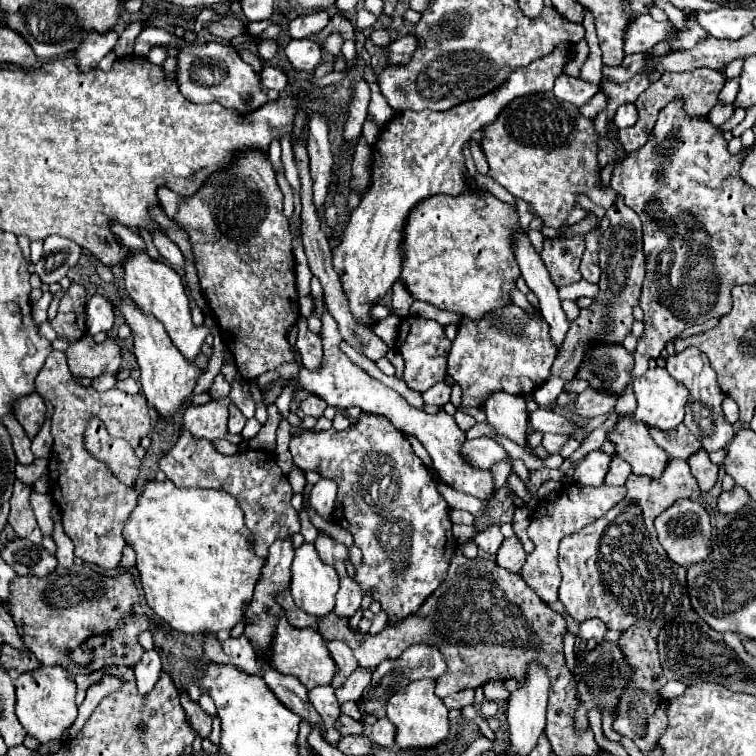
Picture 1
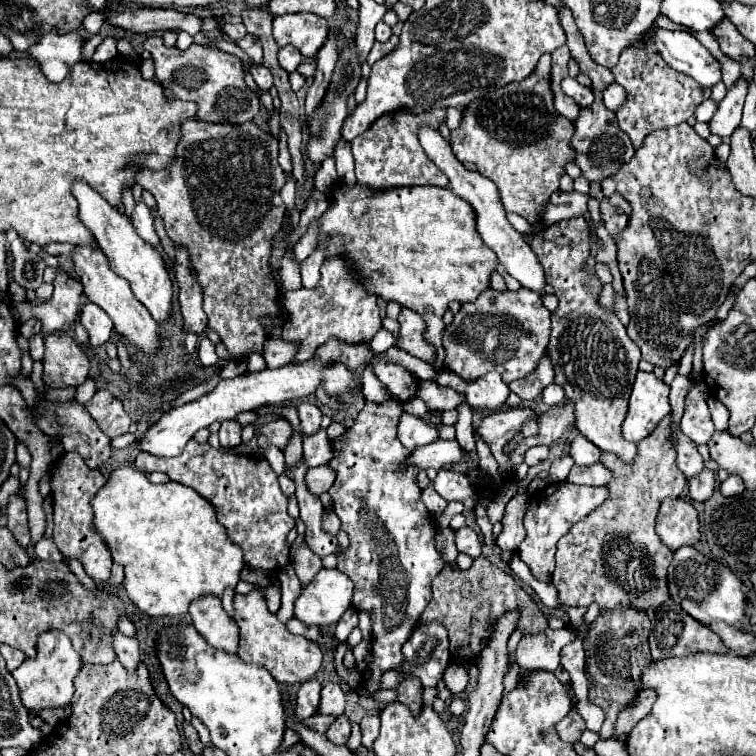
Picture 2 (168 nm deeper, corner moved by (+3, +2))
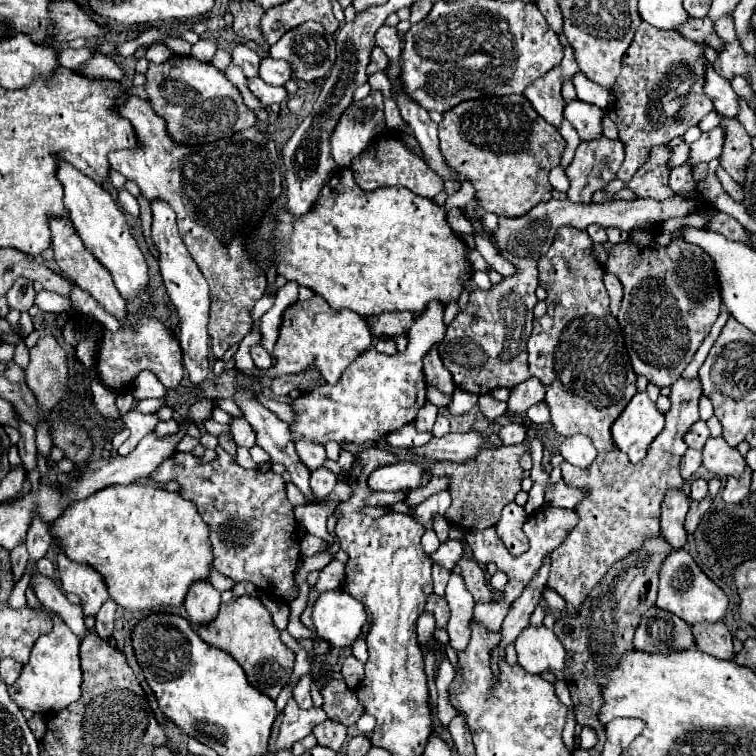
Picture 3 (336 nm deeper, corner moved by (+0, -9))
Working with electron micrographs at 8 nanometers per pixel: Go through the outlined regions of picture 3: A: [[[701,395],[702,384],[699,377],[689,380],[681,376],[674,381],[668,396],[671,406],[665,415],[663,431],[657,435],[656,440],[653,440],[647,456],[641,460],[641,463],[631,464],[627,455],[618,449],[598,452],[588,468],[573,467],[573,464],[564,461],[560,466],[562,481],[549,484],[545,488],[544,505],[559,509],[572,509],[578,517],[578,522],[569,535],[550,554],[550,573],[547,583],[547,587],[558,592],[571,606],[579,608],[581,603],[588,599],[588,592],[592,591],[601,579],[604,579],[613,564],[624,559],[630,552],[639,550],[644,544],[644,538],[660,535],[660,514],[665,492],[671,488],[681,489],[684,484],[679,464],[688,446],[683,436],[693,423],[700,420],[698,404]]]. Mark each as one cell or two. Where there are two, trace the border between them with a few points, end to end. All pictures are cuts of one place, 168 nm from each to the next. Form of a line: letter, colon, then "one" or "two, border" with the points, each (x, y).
A: two, border (561, 481), (573, 487), (576, 486), (583, 493), (583, 498), (572, 509)

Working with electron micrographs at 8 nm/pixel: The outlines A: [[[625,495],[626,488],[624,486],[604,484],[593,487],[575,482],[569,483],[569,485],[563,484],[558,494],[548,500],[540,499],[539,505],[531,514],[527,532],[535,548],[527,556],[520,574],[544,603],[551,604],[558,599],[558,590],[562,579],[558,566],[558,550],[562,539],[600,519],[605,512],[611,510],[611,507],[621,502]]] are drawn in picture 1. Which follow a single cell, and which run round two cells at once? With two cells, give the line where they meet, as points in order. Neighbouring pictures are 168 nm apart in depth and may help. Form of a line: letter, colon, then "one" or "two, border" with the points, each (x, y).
A: one

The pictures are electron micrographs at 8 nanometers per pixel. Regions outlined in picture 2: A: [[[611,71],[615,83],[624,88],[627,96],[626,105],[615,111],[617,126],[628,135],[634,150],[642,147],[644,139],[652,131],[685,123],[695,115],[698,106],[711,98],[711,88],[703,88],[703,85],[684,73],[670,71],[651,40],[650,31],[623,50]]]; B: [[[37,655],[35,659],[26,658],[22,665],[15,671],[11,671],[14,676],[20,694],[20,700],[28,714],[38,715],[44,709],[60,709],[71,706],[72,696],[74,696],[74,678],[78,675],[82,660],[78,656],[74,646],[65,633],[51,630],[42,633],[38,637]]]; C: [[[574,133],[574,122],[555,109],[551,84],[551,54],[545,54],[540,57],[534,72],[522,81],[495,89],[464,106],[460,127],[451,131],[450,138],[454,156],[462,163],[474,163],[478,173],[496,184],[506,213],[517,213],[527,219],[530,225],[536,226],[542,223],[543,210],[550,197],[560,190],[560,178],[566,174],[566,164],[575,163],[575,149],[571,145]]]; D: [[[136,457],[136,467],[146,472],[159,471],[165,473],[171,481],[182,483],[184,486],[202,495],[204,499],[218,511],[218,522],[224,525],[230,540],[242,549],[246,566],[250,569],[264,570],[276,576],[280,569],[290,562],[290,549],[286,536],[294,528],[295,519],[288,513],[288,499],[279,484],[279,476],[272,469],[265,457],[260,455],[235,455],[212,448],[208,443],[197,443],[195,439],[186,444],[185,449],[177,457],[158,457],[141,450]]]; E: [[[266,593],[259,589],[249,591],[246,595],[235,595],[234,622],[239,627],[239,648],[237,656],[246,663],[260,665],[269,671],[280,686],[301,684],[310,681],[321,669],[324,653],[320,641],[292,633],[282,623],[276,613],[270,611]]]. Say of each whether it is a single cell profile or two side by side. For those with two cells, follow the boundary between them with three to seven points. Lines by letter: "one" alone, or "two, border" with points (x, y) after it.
A: one
B: one
C: one
D: one
E: one

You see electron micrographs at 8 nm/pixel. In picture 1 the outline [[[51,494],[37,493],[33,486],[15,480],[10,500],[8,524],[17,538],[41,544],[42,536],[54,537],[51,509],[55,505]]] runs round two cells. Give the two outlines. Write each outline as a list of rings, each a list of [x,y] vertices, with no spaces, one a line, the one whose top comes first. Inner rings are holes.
[[[15,480],[10,500],[8,524],[12,527],[17,538],[25,538],[32,543],[41,544],[42,533],[29,503],[32,490],[33,486]]]
[[[33,489],[29,498],[31,509],[33,509],[33,514],[36,517],[35,520],[37,520],[42,536],[54,537],[53,521],[50,516],[51,509],[53,509],[53,505],[55,505],[52,499],[53,497],[51,497],[49,493],[37,493]]]

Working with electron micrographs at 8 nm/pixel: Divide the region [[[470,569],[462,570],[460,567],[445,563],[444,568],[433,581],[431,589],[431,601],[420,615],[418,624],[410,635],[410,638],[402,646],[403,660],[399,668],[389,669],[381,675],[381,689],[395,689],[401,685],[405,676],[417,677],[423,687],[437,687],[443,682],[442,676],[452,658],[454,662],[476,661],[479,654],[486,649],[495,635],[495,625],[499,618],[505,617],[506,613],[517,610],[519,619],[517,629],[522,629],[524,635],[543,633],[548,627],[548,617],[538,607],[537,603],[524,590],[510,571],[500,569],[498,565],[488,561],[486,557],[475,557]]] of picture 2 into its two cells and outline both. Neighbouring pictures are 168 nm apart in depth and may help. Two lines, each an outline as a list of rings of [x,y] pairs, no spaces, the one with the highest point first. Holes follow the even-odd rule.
[[[475,557],[470,566],[470,569],[462,570],[460,567],[449,565],[445,563],[444,568],[433,581],[431,589],[431,601],[420,615],[418,624],[427,625],[431,621],[436,621],[439,625],[443,625],[449,634],[449,653],[454,662],[476,661],[479,659],[479,654],[486,649],[495,635],[495,625],[497,625],[499,618],[505,617],[506,613],[517,610],[519,619],[517,622],[517,629],[522,629],[524,635],[535,635],[543,633],[548,627],[548,617],[544,611],[538,607],[537,603],[524,590],[520,583],[515,581],[515,577],[510,571],[500,569],[498,565],[488,561],[486,557]]]
[[[431,621],[412,630],[410,638],[402,646],[403,660],[399,668],[389,669],[381,675],[381,689],[395,689],[401,685],[405,676],[417,677],[423,687],[437,687],[443,682],[442,676],[449,665],[449,634],[443,625]]]

